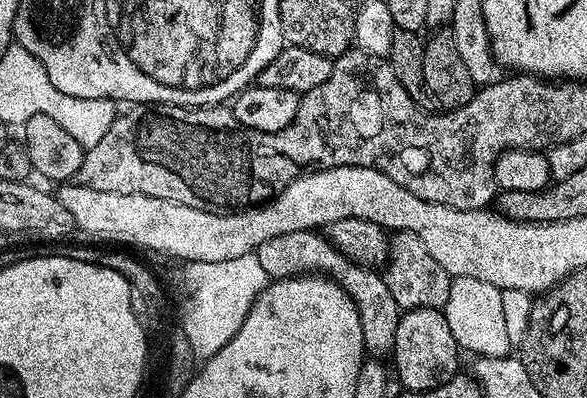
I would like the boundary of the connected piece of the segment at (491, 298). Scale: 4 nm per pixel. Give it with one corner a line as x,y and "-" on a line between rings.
455,276
451,279
451,294
443,309
447,326
455,334
455,342
462,353
473,352
474,357
503,358
510,355
506,319
503,318
502,289
491,286
491,282
479,282
479,278

